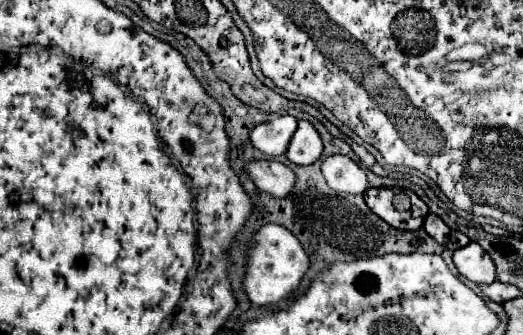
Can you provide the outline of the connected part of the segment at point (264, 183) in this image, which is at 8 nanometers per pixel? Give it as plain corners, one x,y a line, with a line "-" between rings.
252,161
246,171
254,179
256,187
274,195
274,197
288,197
296,185
296,173
278,161

